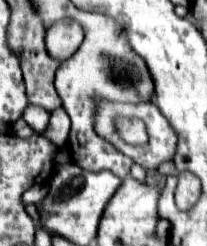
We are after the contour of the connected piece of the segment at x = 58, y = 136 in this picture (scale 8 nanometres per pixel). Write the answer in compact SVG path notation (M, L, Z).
M58 108L58 110L52 112L50 122L48 122L46 130L44 130L40 136L44 136L46 140L50 140L54 146L60 146L60 144L64 144L64 140L68 138L68 132L70 132L68 114L66 114L62 108Z

